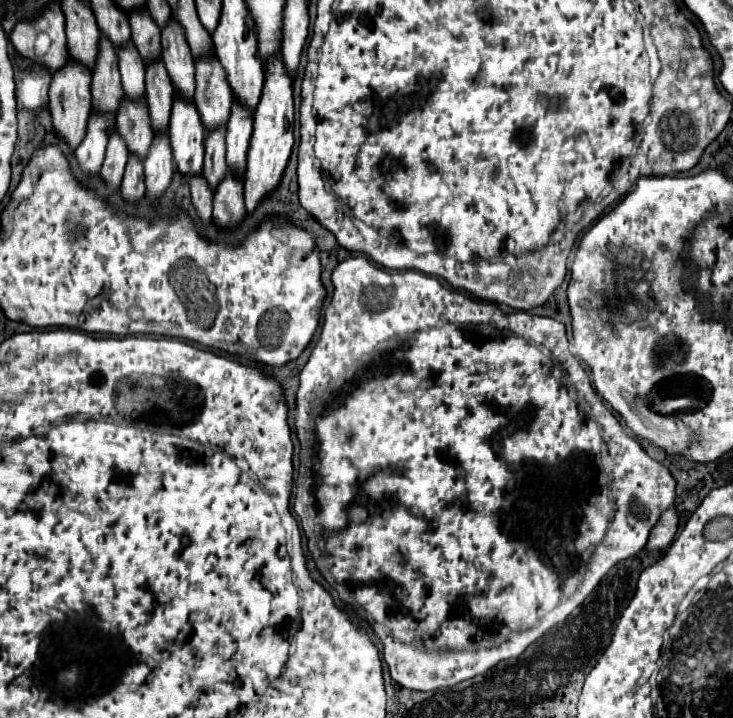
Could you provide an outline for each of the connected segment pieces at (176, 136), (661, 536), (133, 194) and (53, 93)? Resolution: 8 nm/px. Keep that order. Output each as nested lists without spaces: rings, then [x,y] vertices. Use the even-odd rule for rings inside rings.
[[[175,97],[169,119],[169,139],[175,165],[183,175],[201,173],[203,137],[205,127],[201,125],[201,115],[193,101],[181,101],[181,97]]]
[[[677,507],[665,509],[665,513],[661,515],[661,521],[651,529],[647,549],[665,549],[671,543],[671,539],[675,537],[677,527],[679,527],[679,511],[677,511]]]
[[[129,153],[129,161],[125,167],[121,193],[129,201],[137,201],[145,193],[145,177],[143,177],[143,159],[135,153]]]
[[[69,57],[69,61],[53,73],[53,83],[49,89],[49,107],[51,107],[53,125],[67,139],[71,149],[77,149],[77,145],[81,143],[81,139],[85,135],[87,117],[93,109],[91,107],[91,81],[89,81],[89,77],[91,77],[91,73],[85,69],[85,65],[81,67],[81,65],[77,65],[77,61],[73,61]]]

